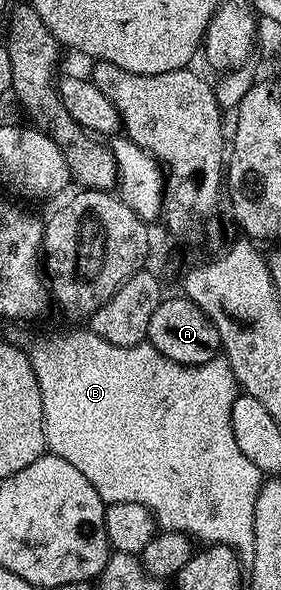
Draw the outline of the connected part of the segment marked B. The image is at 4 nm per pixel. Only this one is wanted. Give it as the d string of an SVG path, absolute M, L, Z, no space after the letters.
M89 328L78 330L75 334L62 334L59 338L42 338L39 342L34 342L31 346L28 346L28 353L30 355L32 368L36 372L36 380L40 384L40 392L42 393L42 403L44 404L44 428L46 429L46 445L49 453L55 454L57 458L68 460L68 464L72 464L77 470L84 472L84 480L88 480L92 484L92 488L96 488L96 492L104 500L144 504L144 508L148 508L152 511L155 523L157 523L162 530L181 530L202 544L225 544L231 546L243 563L248 564L252 560L252 556L254 555L254 513L256 512L256 496L262 487L264 475L262 471L256 468L256 464L252 464L252 460L248 460L248 456L244 456L244 452L240 452L240 447L236 445L236 436L232 436L232 420L230 419L232 416L232 404L238 399L240 387L238 381L234 379L232 368L226 362L225 357L219 356L213 358L212 360L205 362L202 366L181 366L176 360L168 360L168 356L164 356L152 345L117 346L116 344L108 344L108 340L96 336L93 330Z

